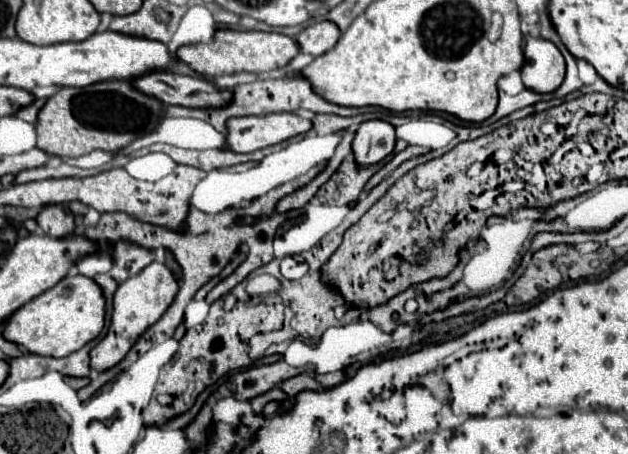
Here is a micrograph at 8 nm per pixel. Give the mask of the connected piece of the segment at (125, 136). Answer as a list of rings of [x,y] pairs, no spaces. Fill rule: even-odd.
[[[101,81],[85,89],[61,87],[37,115],[37,147],[57,157],[79,157],[93,149],[115,151],[147,135],[161,117],[161,101],[139,93],[129,81]]]

